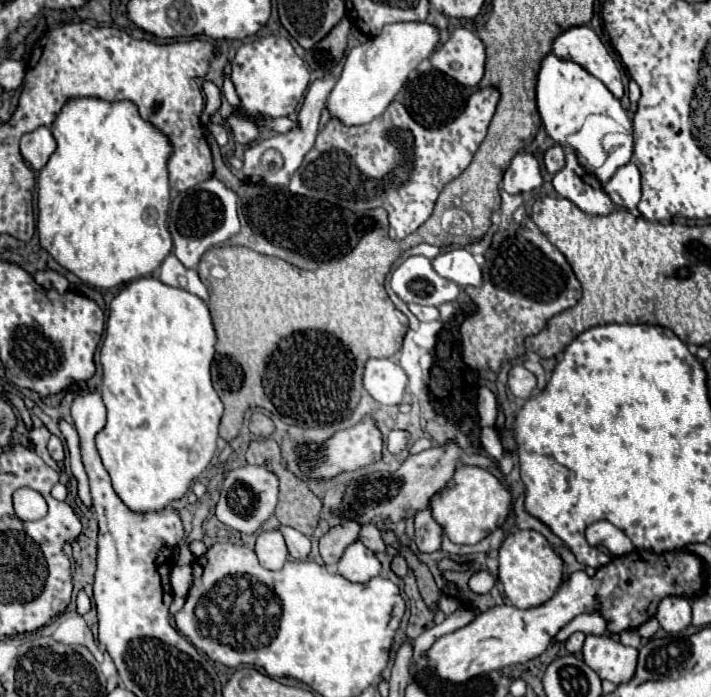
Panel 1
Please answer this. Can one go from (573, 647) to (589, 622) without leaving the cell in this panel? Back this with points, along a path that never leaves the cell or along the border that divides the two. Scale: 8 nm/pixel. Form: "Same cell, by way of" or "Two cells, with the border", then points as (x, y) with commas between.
Two cells, with the border (564, 642), (566, 642), (566, 639), (568, 639), (568, 637), (570, 637), (572, 633), (582, 632), (585, 634)

